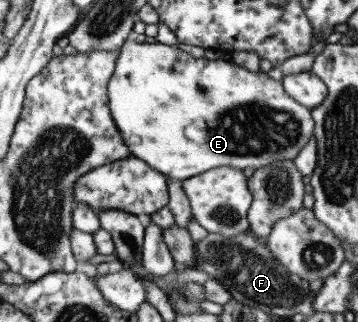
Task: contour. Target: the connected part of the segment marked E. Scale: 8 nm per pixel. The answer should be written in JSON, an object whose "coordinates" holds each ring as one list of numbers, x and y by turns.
{"coordinates":[[134,32,129,34,129,37,125,39,119,49,119,58,115,61,113,76,109,79,109,84,107,84,109,111,111,111,111,119,113,119,116,129,119,131,121,139,123,139,123,143,128,147,132,156,142,159,148,166,163,172,170,180,186,180,194,175,205,173,205,171,209,171,214,167,231,166,238,170,243,170,246,167,259,169,264,165,283,161,283,159,294,160,295,156,299,155,299,149,303,149,311,141,311,137,314,135,312,111,295,102,295,99,291,99,284,91,280,81,275,81,267,73,261,71,253,73,253,71,248,71,245,67,239,67,234,62,229,63,223,59,195,59,195,57,176,46,161,44,157,41,138,43,136,42,136,37,137,34]]}

